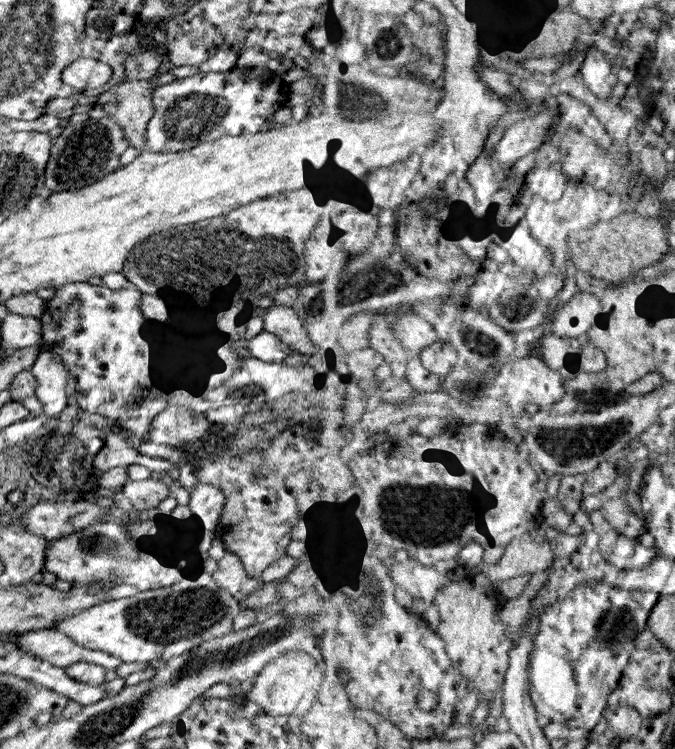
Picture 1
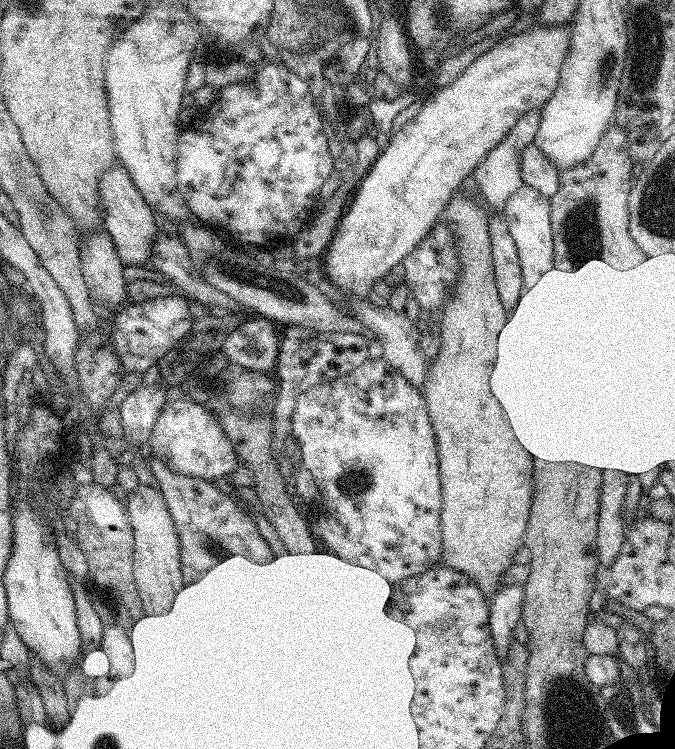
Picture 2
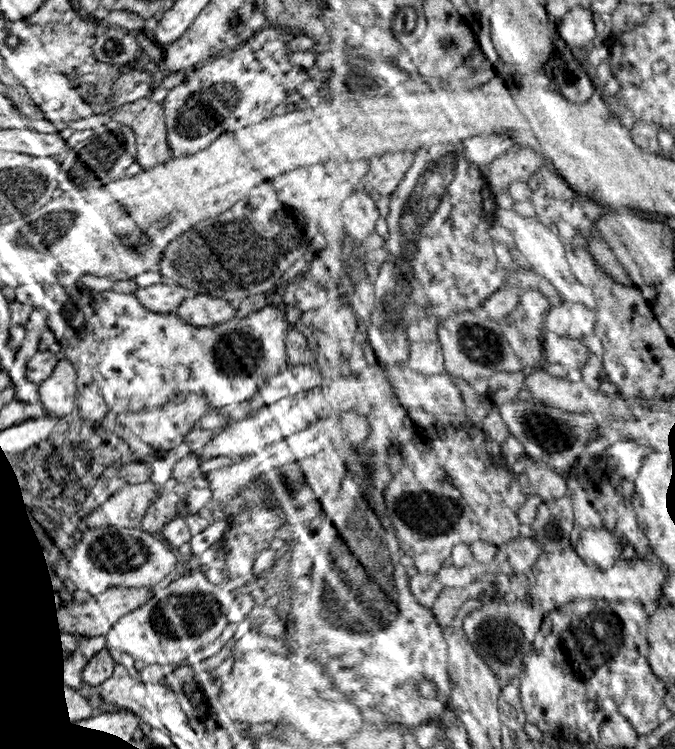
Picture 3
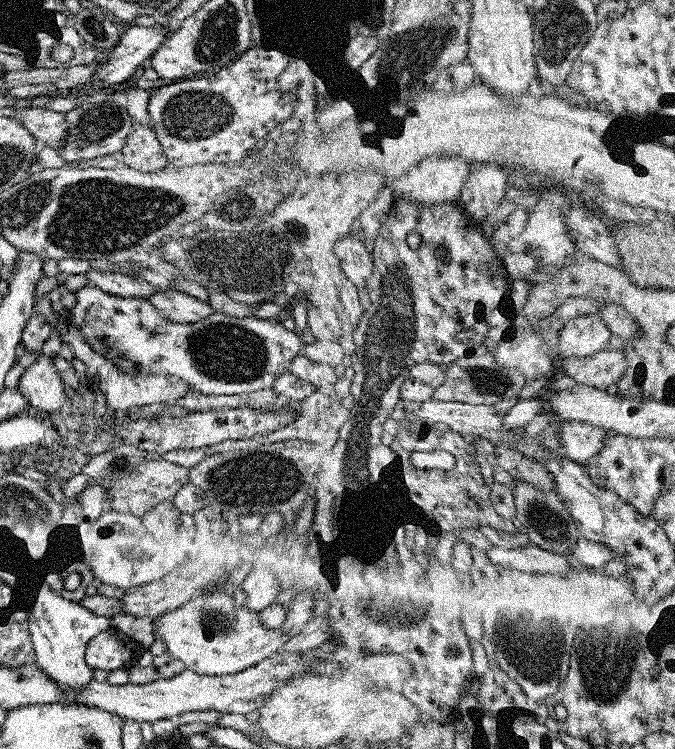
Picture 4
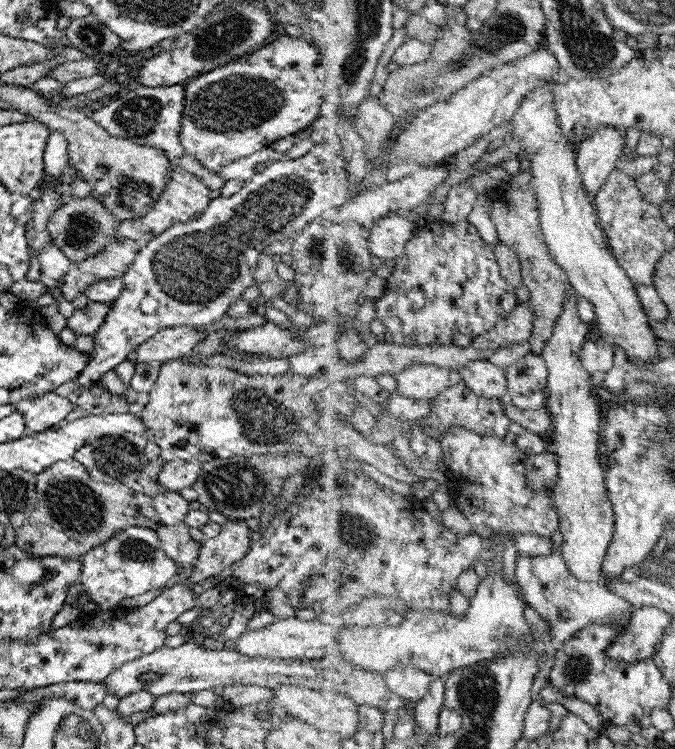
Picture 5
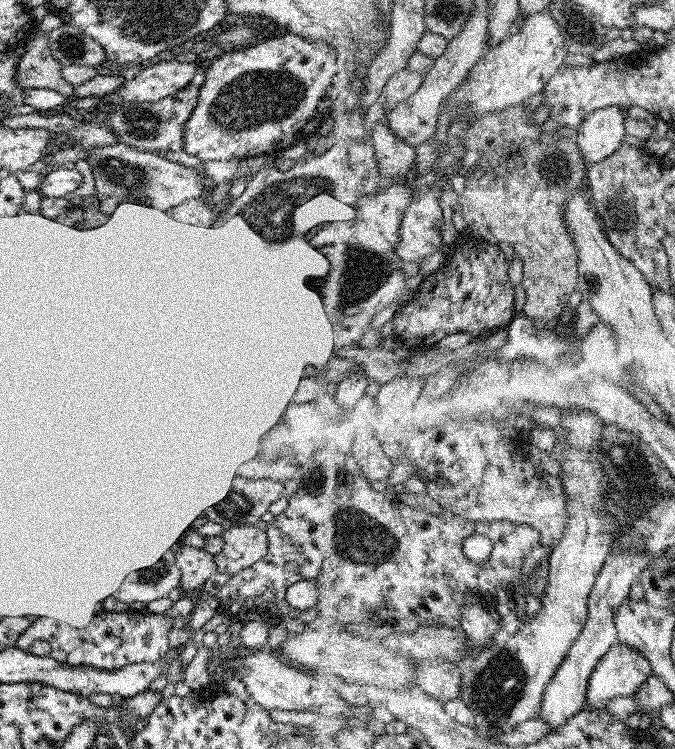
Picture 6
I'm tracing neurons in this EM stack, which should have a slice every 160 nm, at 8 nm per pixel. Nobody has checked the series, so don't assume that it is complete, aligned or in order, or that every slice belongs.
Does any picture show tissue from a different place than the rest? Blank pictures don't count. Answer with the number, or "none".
2

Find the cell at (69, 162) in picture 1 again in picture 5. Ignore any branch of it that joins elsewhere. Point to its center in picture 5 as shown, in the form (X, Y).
(148, 117)

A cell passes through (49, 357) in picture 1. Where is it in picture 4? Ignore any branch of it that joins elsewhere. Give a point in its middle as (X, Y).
(42, 387)

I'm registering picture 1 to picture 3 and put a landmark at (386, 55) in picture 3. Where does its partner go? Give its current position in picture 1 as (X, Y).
(375, 68)

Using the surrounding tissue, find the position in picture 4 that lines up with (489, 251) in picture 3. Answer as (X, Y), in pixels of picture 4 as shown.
(482, 291)

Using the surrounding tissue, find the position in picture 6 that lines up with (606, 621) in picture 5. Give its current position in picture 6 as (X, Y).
(617, 622)

